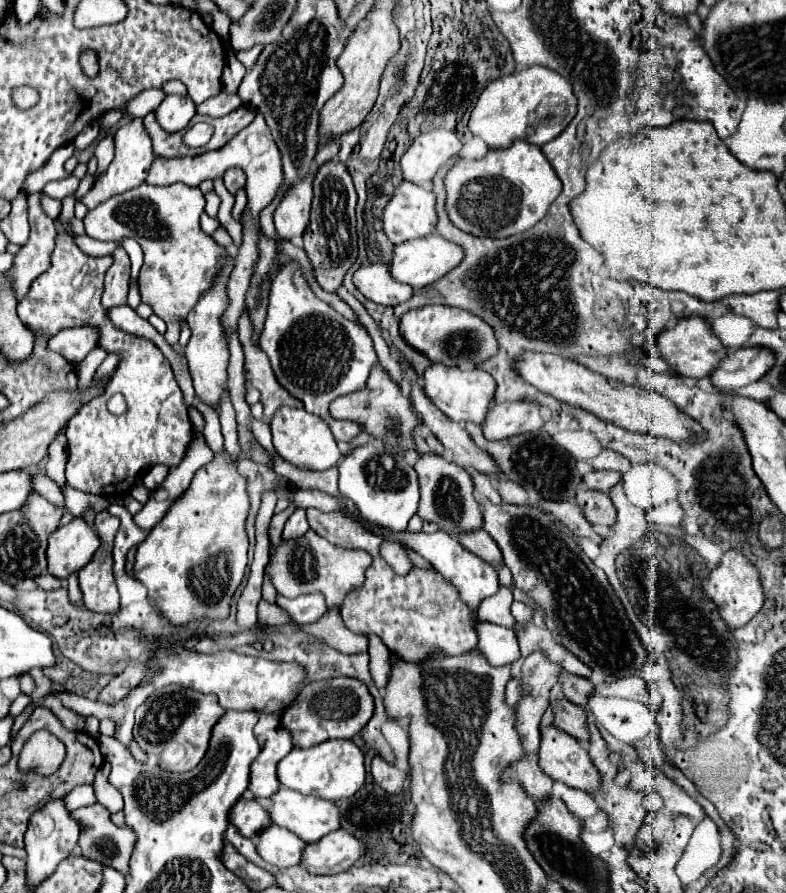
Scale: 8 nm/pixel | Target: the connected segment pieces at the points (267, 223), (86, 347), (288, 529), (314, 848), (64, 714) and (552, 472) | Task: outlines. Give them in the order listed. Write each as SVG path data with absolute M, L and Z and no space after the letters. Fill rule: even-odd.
M284 186L276 192L276 198L260 212L260 224L262 224L262 230L266 232L266 236L276 236L276 232L274 232L274 222L272 222L272 214L274 214L274 210L278 208L278 204L280 204L280 200L282 200L282 192L284 192Z
M80 326L80 328L64 328L48 340L50 350L62 352L70 362L80 364L84 356L98 344L100 330L96 326Z
M298 508L298 510L286 520L286 526L284 526L282 536L284 536L284 538L298 538L298 536L306 534L308 528L310 528L310 526L308 526L308 522L306 522L306 510Z
M336 830L326 834L320 842L308 844L302 856L302 864L310 874L340 874L346 872L364 854L364 842L346 830Z
M48 696L48 698L44 698L44 700L42 700L42 704L40 704L40 706L50 708L50 710L58 716L58 720L62 722L62 726L64 726L66 730L74 730L74 732L84 730L84 716L80 716L80 714L76 714L76 712L68 710L68 708L64 708L56 698Z
M468 422L466 430L470 434L470 438L484 450L488 452L494 462L498 464L498 468L502 470L502 474L520 484L522 488L526 488L532 494L538 494L546 500L568 500L576 496L576 488L582 484L582 478L576 470L576 462L574 458L560 450L560 446L552 440L550 434L546 432L530 432L530 434L520 434L520 436L512 436L512 438L504 438L504 440L488 440L482 434L482 428L478 424Z

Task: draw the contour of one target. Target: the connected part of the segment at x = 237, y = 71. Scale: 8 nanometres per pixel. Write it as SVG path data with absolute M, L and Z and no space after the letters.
M228 50L228 60L226 60L226 72L222 74L222 82L224 82L224 90L230 94L238 92L238 86L242 82L246 68L236 60L234 50Z

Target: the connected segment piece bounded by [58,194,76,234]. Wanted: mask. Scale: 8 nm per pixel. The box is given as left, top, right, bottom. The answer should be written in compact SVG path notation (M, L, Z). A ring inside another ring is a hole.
M72 194L72 196L66 196L66 200L62 200L62 214L60 214L60 222L64 224L64 230L70 234L70 230L68 230L68 224L66 224L66 220L70 220L70 218L74 218L74 204L76 204L76 196Z

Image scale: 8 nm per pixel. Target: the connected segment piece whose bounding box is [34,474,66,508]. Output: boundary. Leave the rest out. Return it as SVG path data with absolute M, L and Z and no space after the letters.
M36 474L38 476L38 484L34 484L34 490L44 496L48 502L52 502L56 508L64 508L64 494L62 490L58 488L58 484L54 480L50 480L48 476L44 474Z

